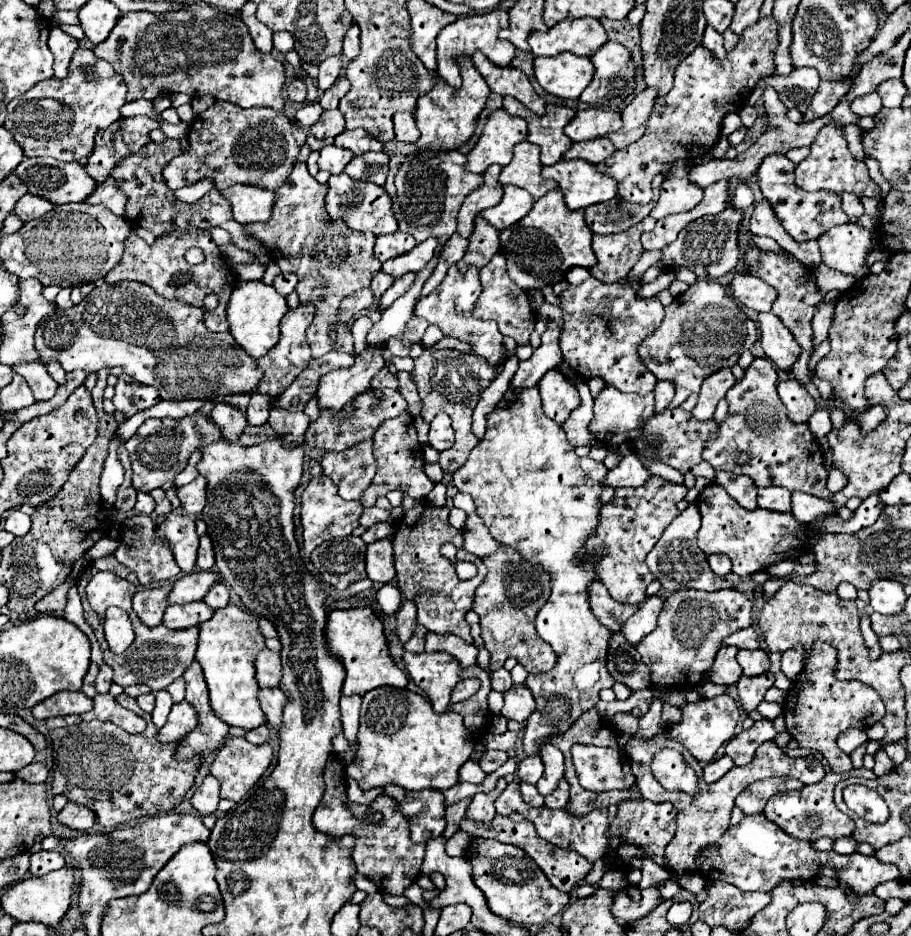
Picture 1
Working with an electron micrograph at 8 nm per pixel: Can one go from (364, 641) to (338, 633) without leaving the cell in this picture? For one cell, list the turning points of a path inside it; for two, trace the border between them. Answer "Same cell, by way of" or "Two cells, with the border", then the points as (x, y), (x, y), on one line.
Same cell, by way of (350, 641)

